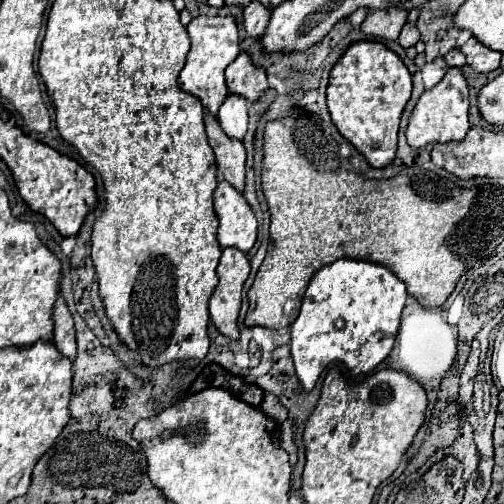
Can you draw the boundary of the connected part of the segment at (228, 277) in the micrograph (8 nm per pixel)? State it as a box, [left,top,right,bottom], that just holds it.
[208,246,250,338]

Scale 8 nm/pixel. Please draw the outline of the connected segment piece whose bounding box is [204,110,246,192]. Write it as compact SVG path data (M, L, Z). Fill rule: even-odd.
M208 110L204 112L204 126L206 126L206 136L208 144L212 146L216 154L216 164L220 170L220 176L228 180L236 190L244 190L244 162L246 162L246 152L240 140L230 138L216 116L212 116Z

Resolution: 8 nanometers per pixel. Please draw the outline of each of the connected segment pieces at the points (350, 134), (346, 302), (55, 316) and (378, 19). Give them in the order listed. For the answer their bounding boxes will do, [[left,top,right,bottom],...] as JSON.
[[328,42,412,168],[290,260,406,390],[52,294,76,360],[360,6,406,40]]

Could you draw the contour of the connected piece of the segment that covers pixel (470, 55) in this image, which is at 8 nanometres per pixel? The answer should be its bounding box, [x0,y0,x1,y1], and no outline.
[460,38,500,72]

